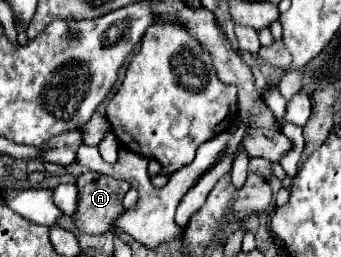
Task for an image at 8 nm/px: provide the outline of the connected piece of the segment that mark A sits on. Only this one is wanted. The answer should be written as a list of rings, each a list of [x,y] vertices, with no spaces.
[[[88,171],[78,177],[78,213],[74,215],[80,231],[90,235],[102,235],[114,227],[116,217],[124,213],[122,199],[130,185],[110,175]]]

